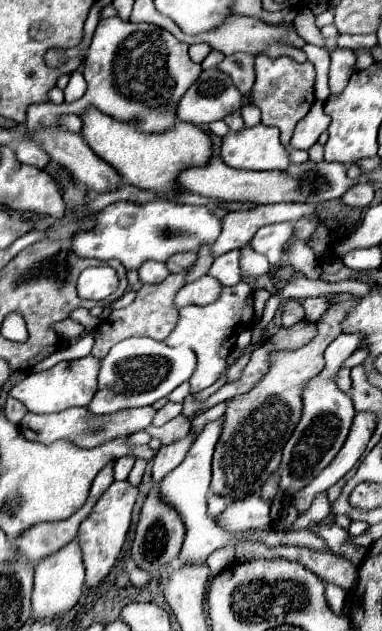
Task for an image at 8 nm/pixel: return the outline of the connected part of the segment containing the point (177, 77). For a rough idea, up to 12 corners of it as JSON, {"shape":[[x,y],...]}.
{"shape":[[98,22],[86,94],[30,104],[26,128],[96,106],[162,132],[200,72],[154,24]]}

